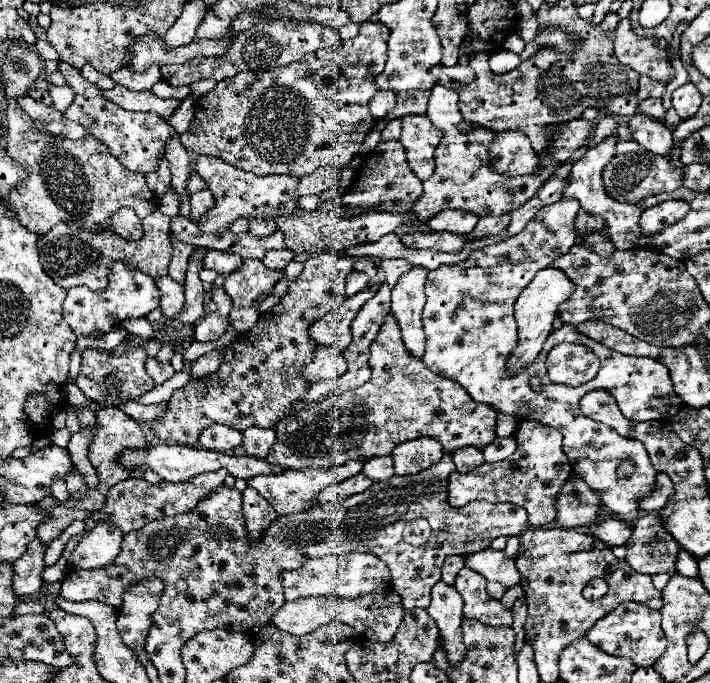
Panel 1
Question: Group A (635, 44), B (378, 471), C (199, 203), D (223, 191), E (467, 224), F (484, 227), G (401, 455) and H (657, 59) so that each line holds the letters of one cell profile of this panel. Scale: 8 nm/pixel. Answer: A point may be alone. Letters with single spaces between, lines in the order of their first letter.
A H
B
C
D
E
F
G

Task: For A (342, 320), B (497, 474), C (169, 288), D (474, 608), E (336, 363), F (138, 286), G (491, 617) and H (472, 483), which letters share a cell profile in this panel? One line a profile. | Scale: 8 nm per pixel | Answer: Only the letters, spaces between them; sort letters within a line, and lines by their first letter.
A
B H
C
D G
E
F

